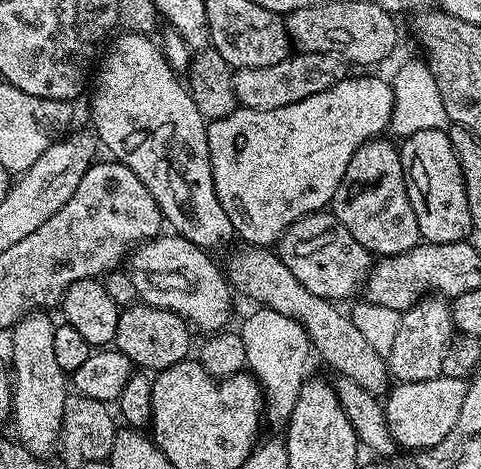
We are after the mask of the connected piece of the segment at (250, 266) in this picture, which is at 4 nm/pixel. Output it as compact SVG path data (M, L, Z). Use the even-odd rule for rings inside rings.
M244 245L243 250L235 250L225 262L225 277L236 291L239 290L247 298L252 298L260 307L281 312L281 316L289 316L297 320L305 328L307 337L316 355L320 354L329 365L333 366L338 375L353 380L365 388L365 392L376 396L388 393L389 371L384 355L372 348L369 340L361 333L357 324L353 324L350 313L338 310L334 301L317 296L285 268L278 253L271 248ZM239 289L239 290L238 290Z

